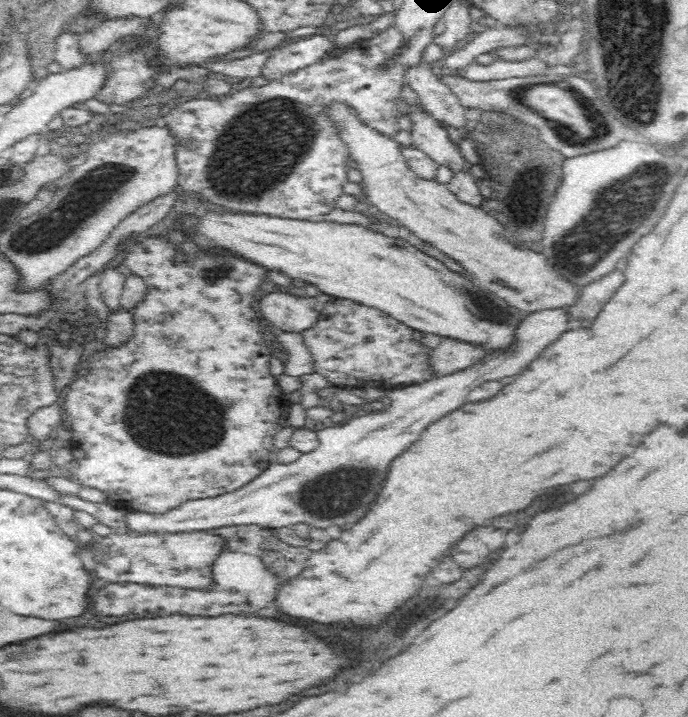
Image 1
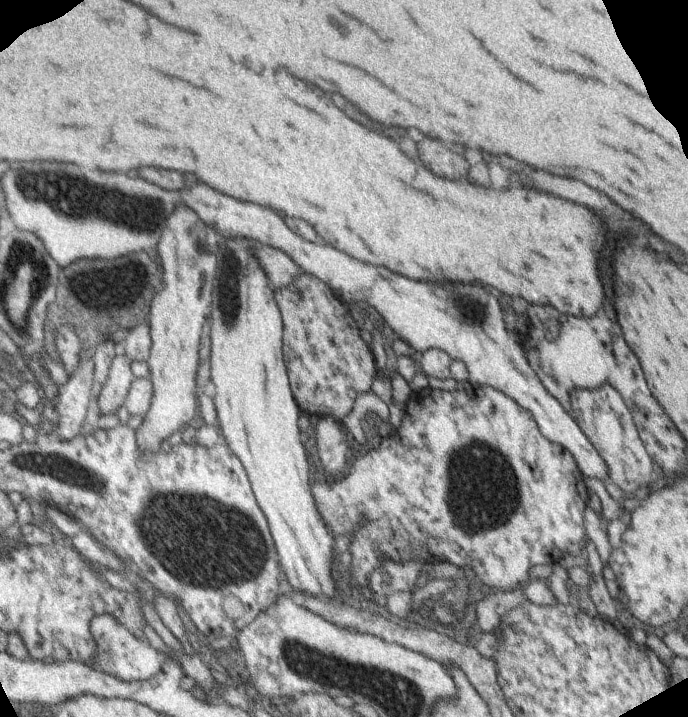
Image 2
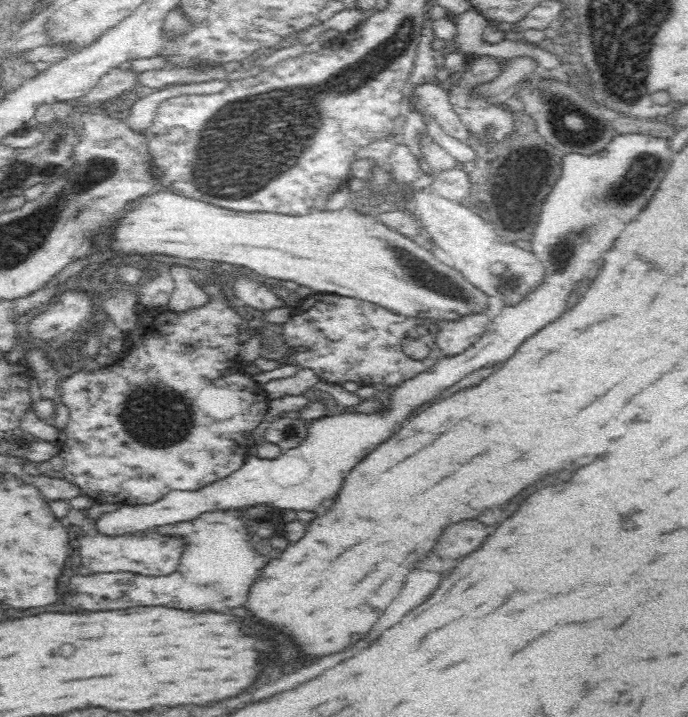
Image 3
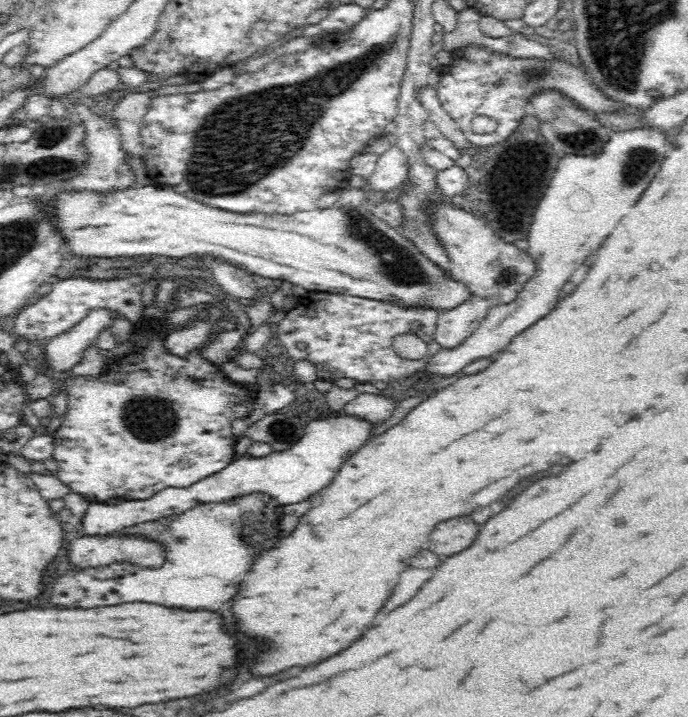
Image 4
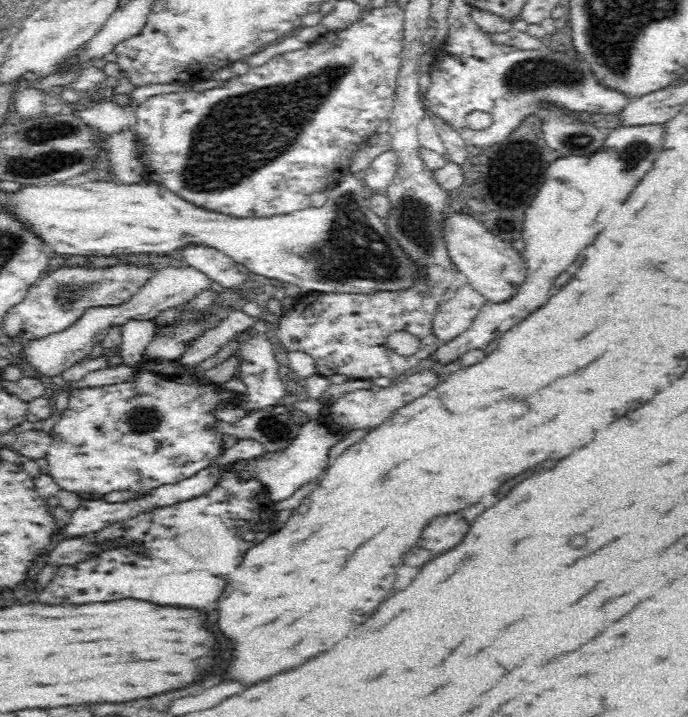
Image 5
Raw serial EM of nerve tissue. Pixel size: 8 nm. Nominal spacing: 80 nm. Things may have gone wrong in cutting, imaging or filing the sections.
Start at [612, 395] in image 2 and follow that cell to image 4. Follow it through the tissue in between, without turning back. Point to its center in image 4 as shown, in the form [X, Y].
[91, 551]

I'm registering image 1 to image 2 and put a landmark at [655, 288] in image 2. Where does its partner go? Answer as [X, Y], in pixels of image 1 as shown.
[253, 664]

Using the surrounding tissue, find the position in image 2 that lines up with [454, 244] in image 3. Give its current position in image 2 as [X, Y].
[190, 319]

